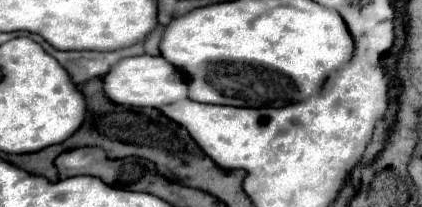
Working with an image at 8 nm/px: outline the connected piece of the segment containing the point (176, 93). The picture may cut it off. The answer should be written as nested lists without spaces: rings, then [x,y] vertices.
[[[141,55],[141,57],[127,57],[121,63],[117,63],[107,75],[105,75],[105,93],[115,103],[133,105],[133,107],[161,107],[169,103],[177,103],[183,99],[189,99],[187,81],[185,77],[171,65],[167,59]]]

